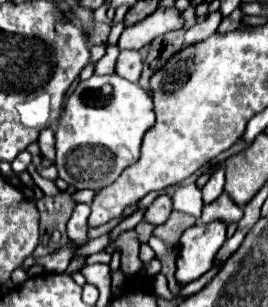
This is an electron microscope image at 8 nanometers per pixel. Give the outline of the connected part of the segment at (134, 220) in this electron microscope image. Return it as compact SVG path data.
M146 209L140 210L136 213L134 213L132 216L128 217L127 219L123 220L121 223L119 223L114 229L112 229L109 234L110 234L110 240L111 243L118 238L118 236L130 229L134 229L138 223L140 223L143 220L143 216L145 213Z

